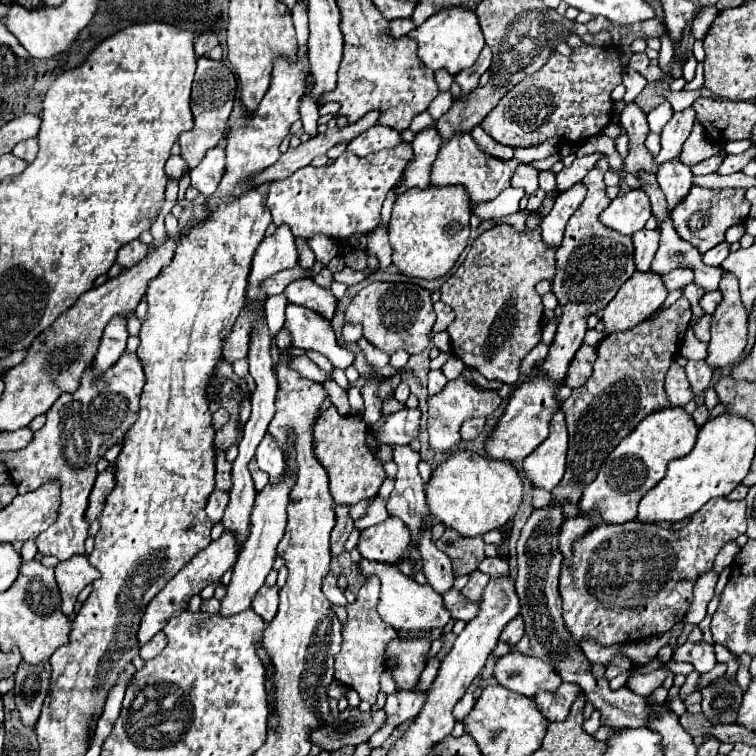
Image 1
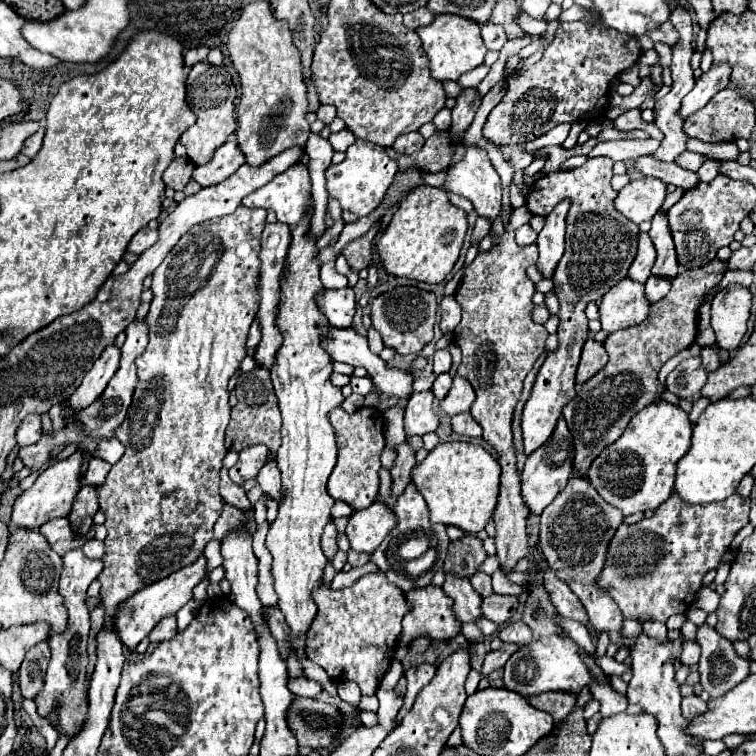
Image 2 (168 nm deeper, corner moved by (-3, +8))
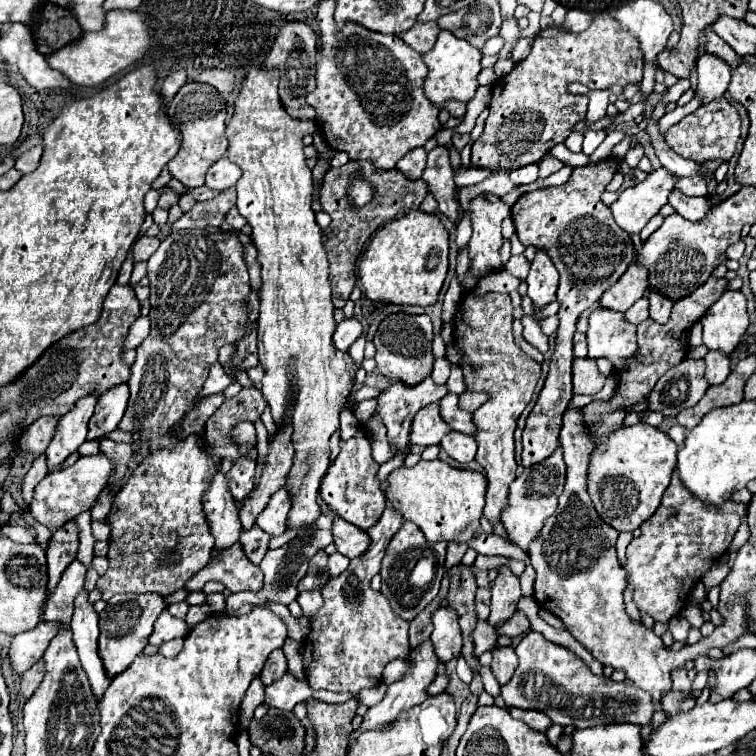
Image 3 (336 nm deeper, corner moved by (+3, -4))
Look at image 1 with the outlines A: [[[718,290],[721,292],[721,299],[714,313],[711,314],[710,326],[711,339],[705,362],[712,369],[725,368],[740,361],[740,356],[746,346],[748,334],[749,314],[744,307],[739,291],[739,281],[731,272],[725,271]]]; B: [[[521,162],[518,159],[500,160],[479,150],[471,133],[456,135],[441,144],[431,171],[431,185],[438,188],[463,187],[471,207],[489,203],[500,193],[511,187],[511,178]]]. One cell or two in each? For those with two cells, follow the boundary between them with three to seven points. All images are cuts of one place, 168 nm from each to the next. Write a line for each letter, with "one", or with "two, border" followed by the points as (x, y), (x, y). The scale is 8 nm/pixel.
A: one
B: one

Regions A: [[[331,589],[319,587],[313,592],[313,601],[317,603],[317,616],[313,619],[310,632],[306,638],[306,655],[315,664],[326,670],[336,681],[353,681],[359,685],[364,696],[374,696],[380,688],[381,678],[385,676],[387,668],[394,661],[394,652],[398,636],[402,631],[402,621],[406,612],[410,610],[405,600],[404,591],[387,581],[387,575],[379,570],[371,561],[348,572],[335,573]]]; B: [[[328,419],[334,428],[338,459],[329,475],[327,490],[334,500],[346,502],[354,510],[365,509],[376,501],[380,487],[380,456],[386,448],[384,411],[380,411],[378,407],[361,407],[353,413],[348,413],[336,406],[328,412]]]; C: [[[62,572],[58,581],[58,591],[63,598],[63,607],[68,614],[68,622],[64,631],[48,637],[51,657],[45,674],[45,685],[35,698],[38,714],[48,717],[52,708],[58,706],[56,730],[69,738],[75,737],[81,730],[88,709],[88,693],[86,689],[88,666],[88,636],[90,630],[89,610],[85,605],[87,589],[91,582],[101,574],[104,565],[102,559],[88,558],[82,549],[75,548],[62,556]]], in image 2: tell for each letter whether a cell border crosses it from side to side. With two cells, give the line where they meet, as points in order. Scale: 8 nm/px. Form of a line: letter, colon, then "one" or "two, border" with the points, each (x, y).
A: two, border (378, 570), (364, 573), (347, 587), (331, 589)
B: one
C: one

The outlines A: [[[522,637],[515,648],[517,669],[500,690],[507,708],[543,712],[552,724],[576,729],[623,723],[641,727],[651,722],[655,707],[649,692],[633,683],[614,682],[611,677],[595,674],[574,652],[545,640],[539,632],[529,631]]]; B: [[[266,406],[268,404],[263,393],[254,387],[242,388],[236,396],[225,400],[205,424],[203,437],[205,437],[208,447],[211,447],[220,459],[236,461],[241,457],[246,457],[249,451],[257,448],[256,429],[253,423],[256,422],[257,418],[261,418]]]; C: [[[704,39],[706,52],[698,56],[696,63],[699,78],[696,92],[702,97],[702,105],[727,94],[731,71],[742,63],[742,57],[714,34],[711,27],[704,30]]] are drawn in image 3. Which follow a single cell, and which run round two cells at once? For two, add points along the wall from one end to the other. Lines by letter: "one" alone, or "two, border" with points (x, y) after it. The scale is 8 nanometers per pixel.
A: one
B: two, border (252, 423), (248, 420), (239, 421), (229, 432), (228, 438), (238, 448), (241, 456)
C: two, border (706, 51), (718, 55), (732, 68)

